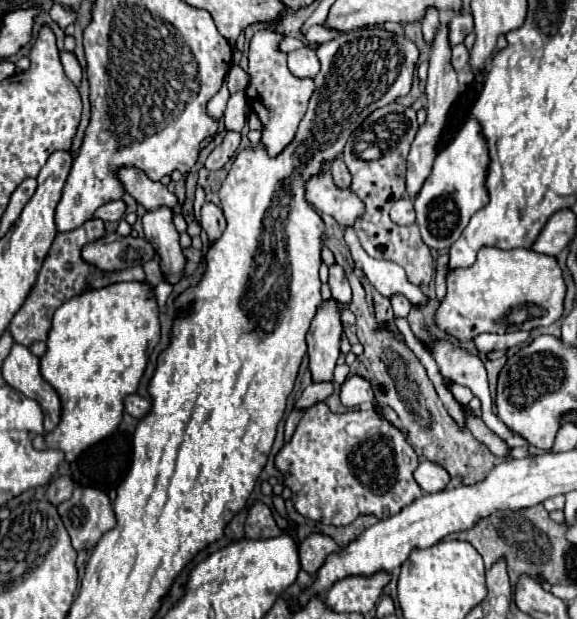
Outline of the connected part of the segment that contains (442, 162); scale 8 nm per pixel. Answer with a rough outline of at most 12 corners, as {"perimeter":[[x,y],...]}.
{"perimeter":[[468,119],[414,199],[430,249],[486,205],[488,153]]}

